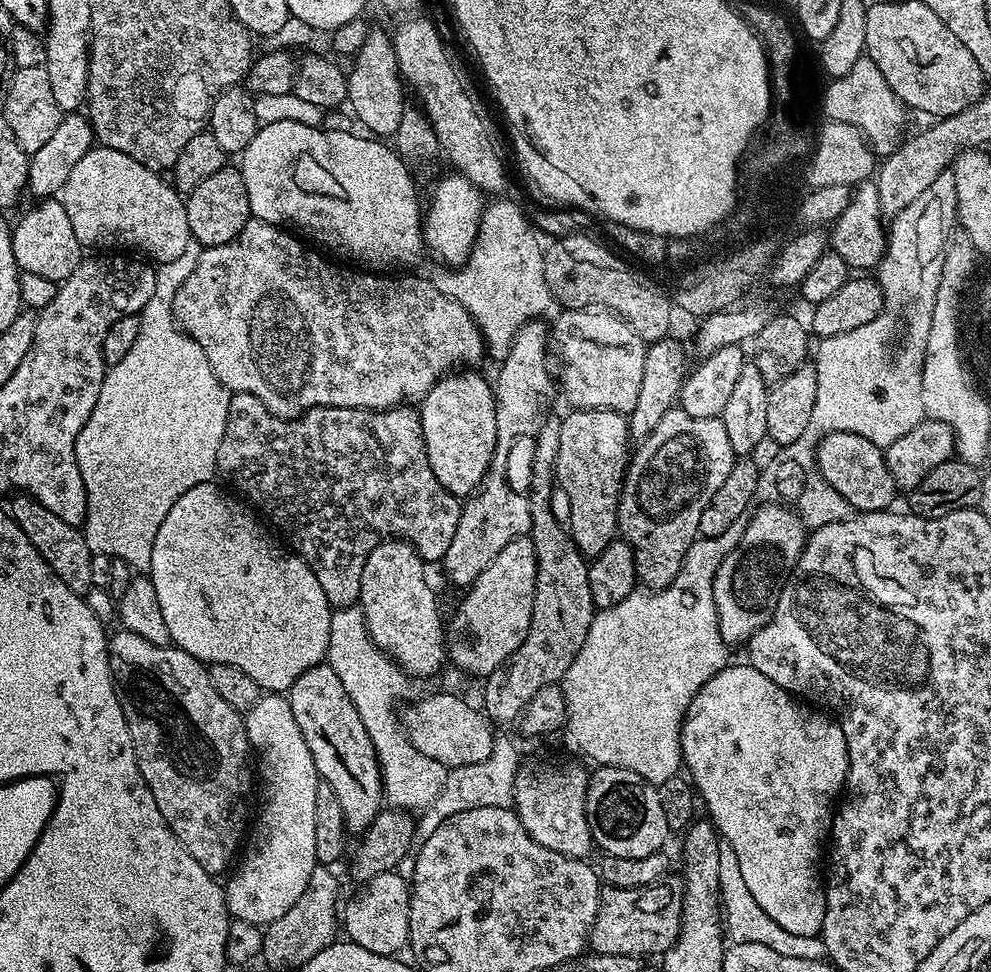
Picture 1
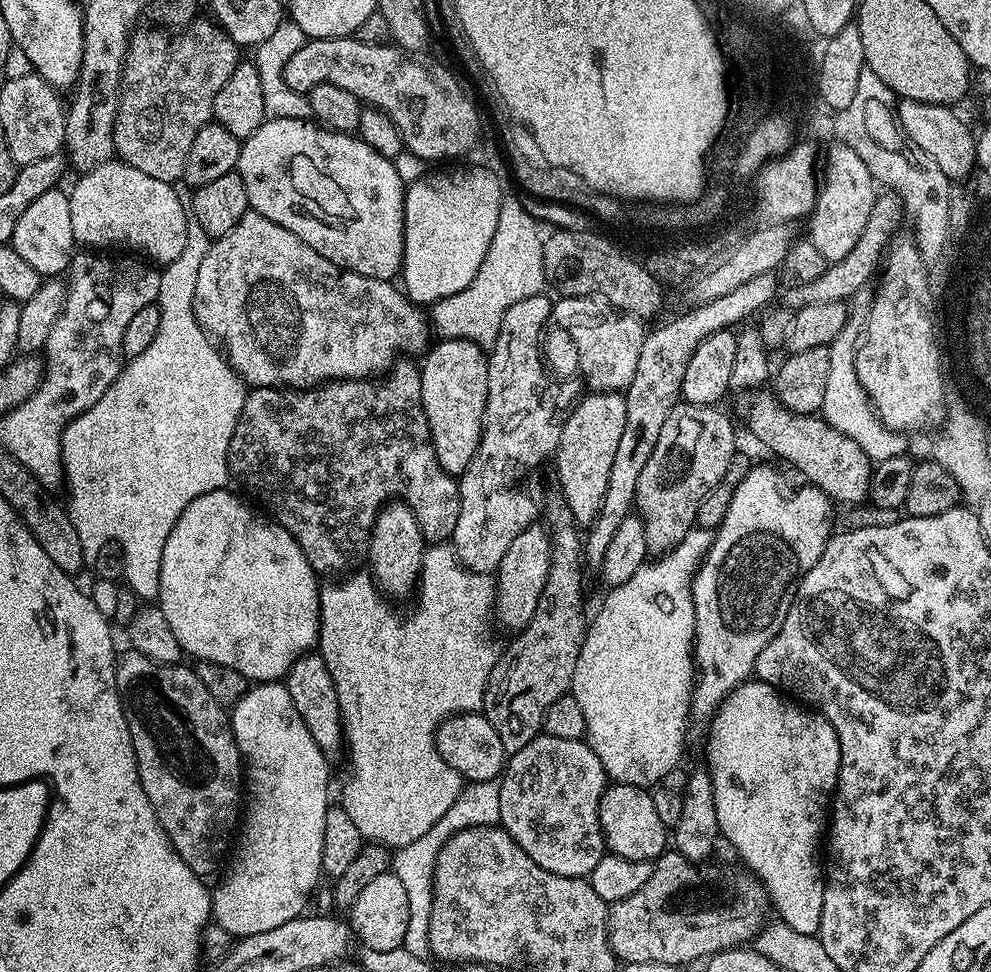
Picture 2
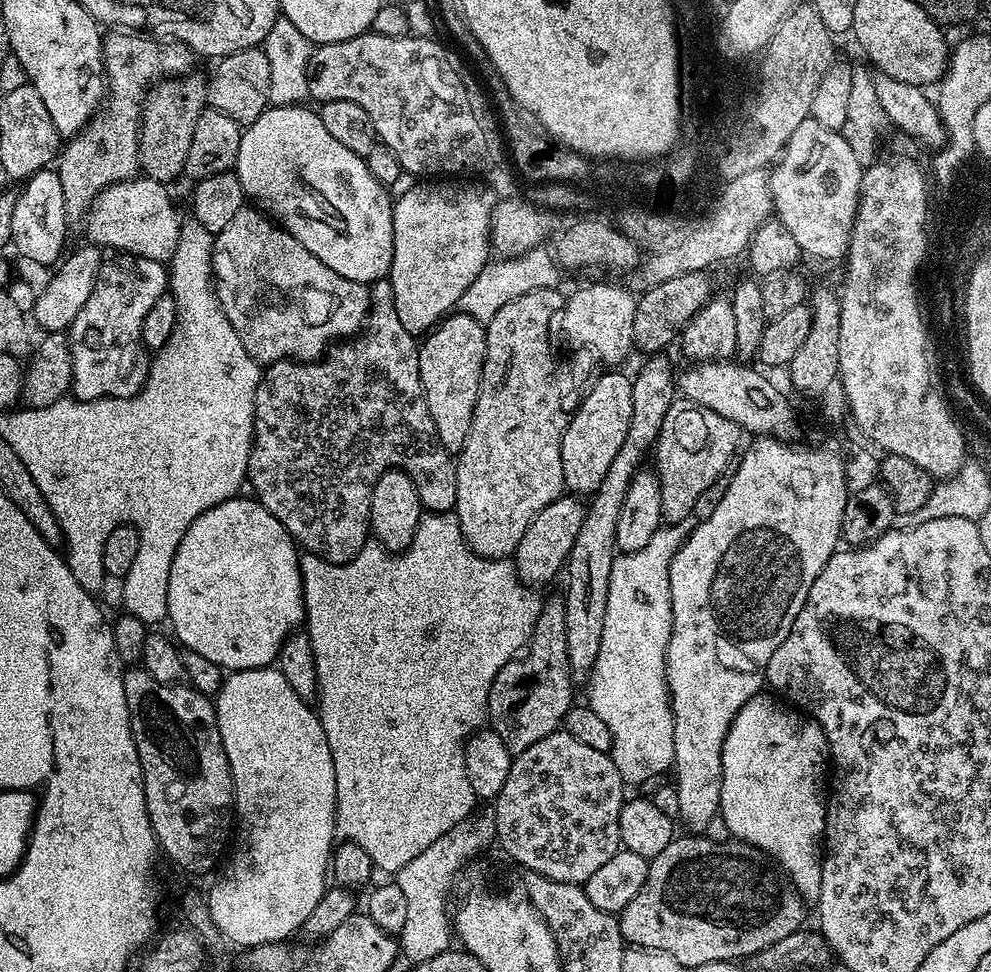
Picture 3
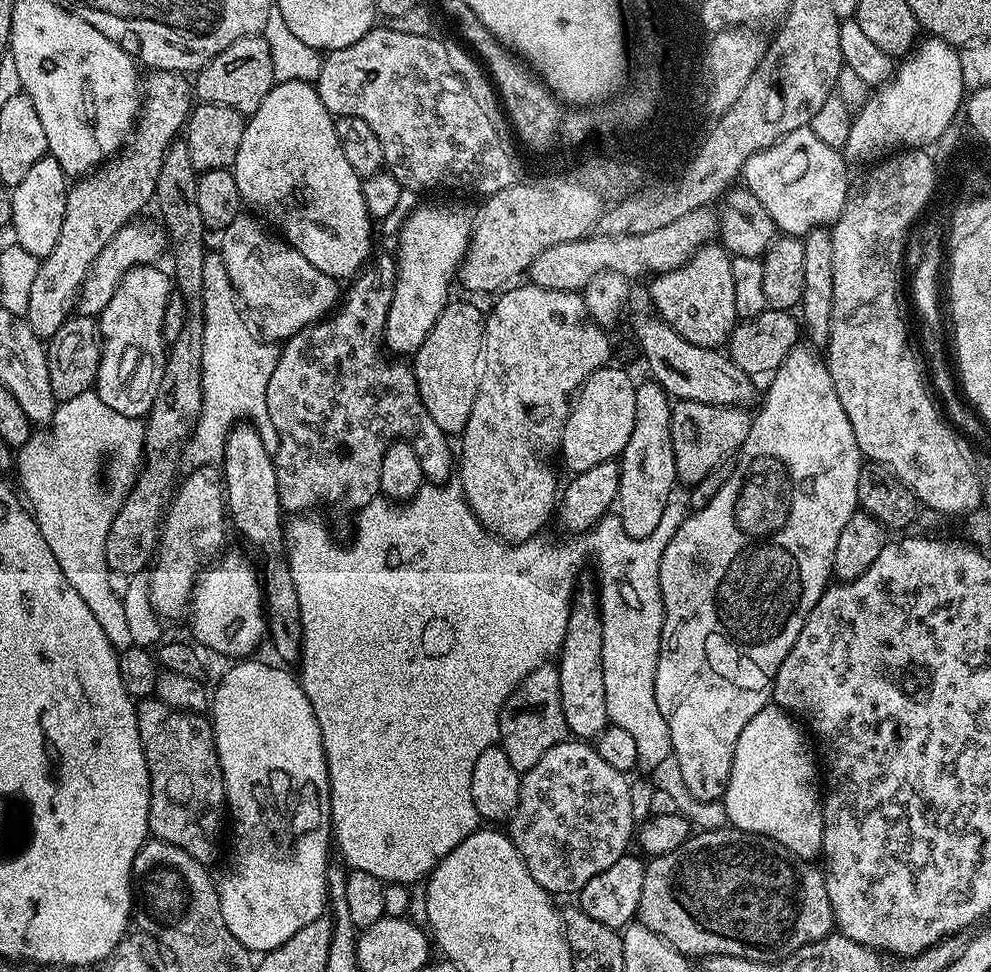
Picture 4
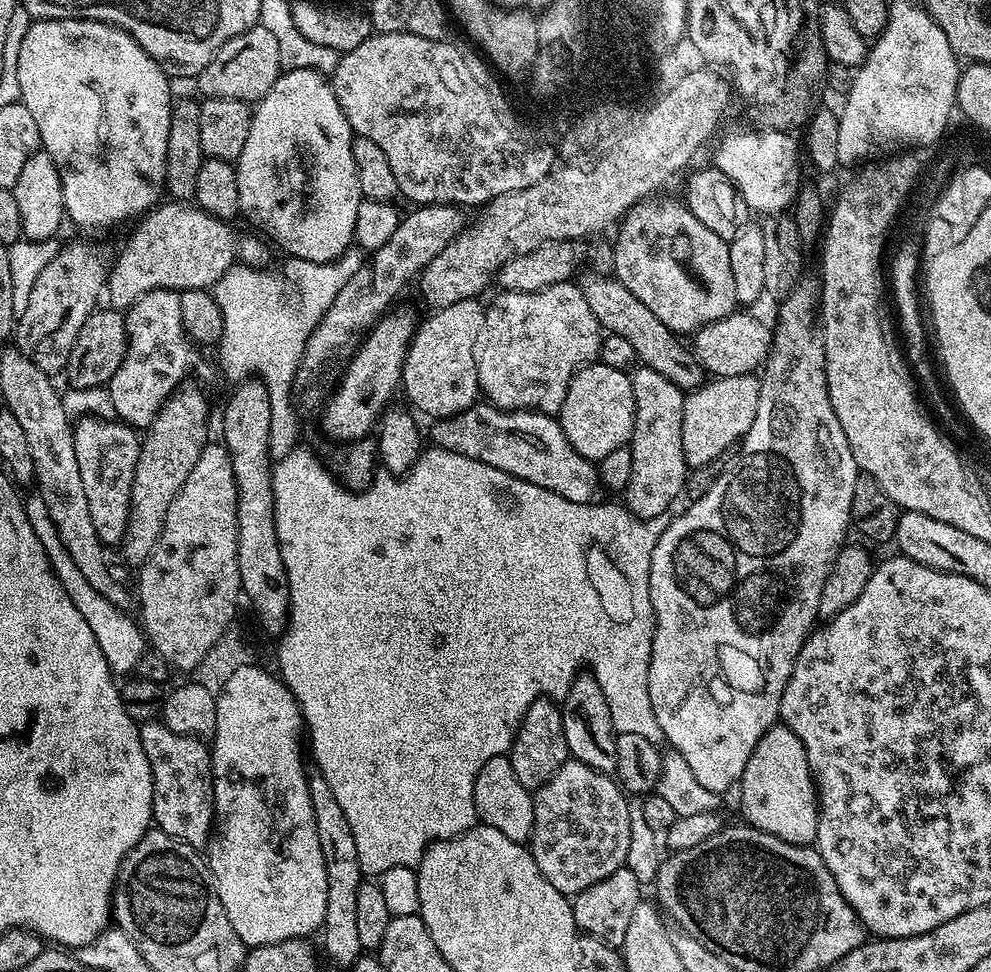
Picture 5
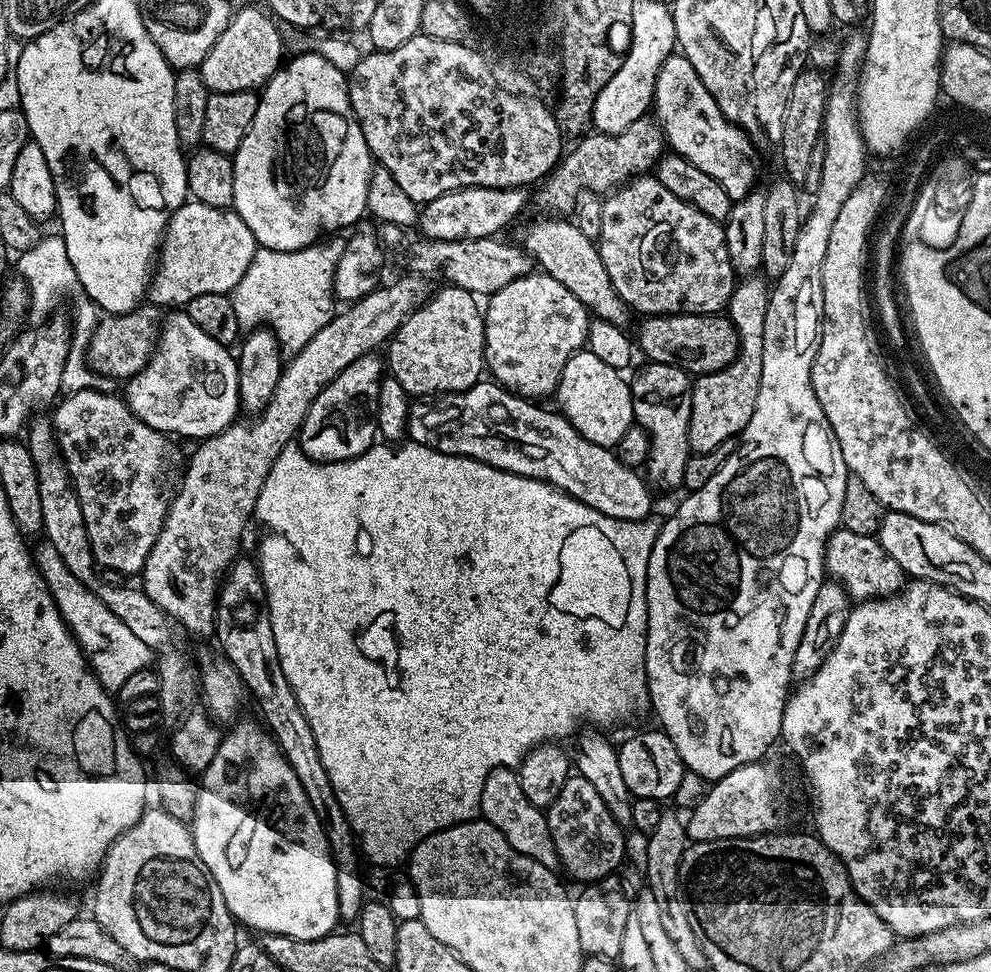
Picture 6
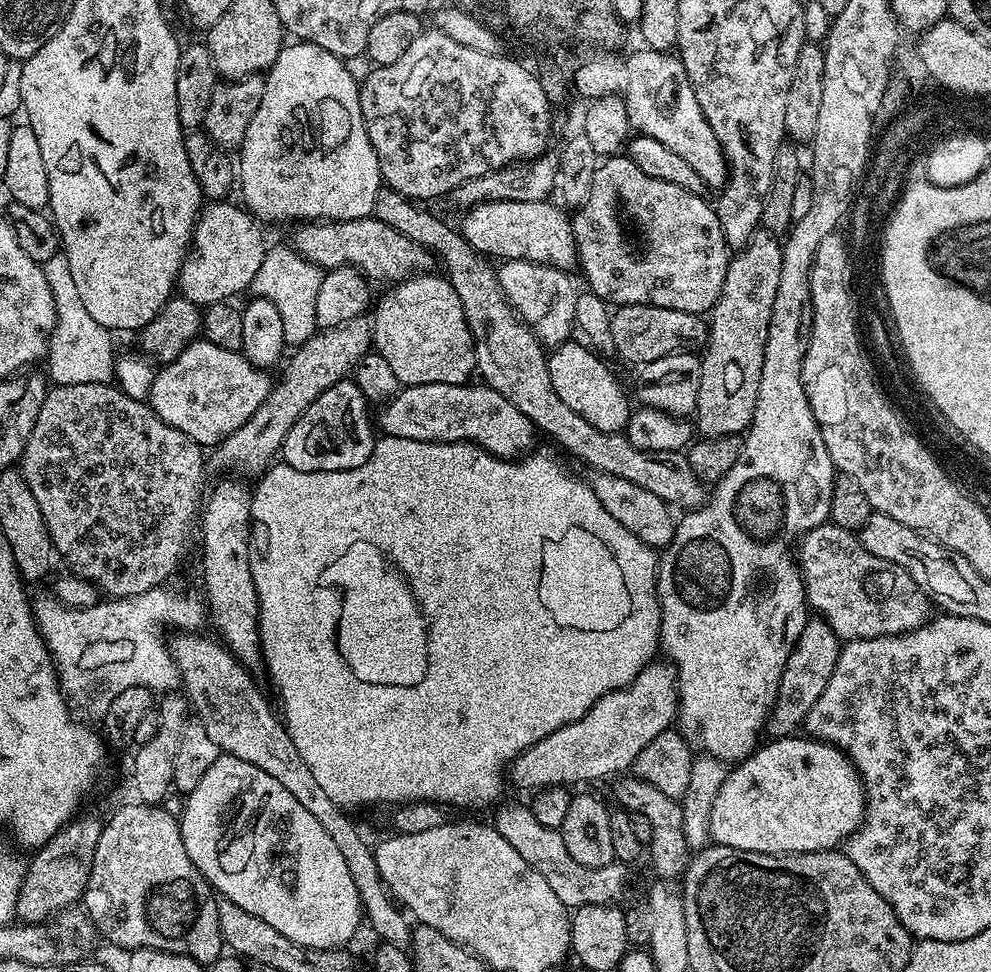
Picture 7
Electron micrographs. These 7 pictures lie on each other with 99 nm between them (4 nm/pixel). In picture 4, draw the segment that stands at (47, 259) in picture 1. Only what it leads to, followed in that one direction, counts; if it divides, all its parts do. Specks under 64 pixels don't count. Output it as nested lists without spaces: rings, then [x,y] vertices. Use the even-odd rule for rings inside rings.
[[[51,155],[38,158],[34,166],[12,189],[12,222],[10,232],[13,232],[15,243],[26,250],[26,254],[43,258],[54,250],[58,242],[58,234],[62,231],[62,218],[66,218],[66,198],[70,187],[69,177],[64,175],[62,166]]]

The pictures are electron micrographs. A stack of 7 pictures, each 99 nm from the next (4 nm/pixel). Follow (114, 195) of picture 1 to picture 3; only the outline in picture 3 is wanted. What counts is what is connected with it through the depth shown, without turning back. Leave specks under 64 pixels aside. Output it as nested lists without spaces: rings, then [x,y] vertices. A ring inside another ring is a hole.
[[[145,176],[112,184],[99,195],[89,209],[86,218],[86,225],[88,224],[86,228],[87,241],[100,248],[114,247],[115,251],[127,255],[146,257],[161,262],[169,261],[180,240],[181,219],[168,191],[169,189],[165,185]]]

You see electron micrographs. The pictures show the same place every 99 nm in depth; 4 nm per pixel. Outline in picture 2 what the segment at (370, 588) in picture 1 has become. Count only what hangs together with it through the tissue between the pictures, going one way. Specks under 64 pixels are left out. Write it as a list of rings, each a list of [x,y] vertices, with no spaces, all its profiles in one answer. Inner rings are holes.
[[[400,498],[385,503],[376,513],[366,557],[367,563],[372,563],[370,575],[376,581],[379,591],[389,597],[396,594],[402,596],[408,591],[411,593],[418,584],[420,559],[424,557],[425,547],[424,531],[420,529],[418,518],[410,506]]]

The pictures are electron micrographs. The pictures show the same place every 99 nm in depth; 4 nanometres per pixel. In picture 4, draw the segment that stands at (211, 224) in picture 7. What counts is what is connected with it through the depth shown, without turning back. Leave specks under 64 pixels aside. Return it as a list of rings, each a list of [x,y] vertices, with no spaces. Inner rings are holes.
[[[133,222],[118,230],[118,234],[114,234],[114,238],[106,242],[102,254],[98,254],[98,258],[90,266],[80,287],[80,294],[76,298],[79,315],[99,317],[106,302],[114,298],[114,290],[118,282],[122,282],[122,278],[130,269],[136,268],[139,264],[156,264],[159,261],[159,256],[164,252],[164,244],[166,248],[165,229],[159,223],[156,223],[157,225],[140,223]]]

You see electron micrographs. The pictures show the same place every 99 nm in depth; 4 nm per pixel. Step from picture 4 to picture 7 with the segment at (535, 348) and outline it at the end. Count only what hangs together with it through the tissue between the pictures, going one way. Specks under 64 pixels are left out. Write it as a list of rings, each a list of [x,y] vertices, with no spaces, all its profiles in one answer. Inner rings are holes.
[[[505,260],[499,265],[498,275],[510,306],[528,323],[541,344],[555,346],[573,339],[578,287],[569,273],[529,260]]]

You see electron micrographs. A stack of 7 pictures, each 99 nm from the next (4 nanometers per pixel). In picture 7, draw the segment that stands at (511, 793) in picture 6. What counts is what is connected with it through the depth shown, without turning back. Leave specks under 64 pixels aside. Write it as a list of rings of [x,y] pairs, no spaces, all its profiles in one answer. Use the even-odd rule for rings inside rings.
[[[508,804],[505,808],[500,808],[496,812],[494,826],[542,878],[550,885],[550,890],[558,897],[558,902],[562,902],[565,908],[575,910],[582,906],[591,904],[616,904],[624,896],[624,883],[627,882],[628,876],[625,865],[619,862],[613,862],[604,865],[601,868],[591,868],[582,866],[570,854],[566,848],[566,842],[563,841],[563,834],[560,830],[550,826],[542,826],[538,818],[534,818],[531,807],[520,804]]]

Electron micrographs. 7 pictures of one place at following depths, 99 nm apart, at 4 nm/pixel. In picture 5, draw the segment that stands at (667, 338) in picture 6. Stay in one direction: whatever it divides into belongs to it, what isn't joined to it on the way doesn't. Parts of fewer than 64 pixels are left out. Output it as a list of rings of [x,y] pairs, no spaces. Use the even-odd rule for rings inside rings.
[[[737,310],[730,313],[726,318],[722,318],[718,322],[710,322],[706,326],[702,326],[691,337],[690,347],[692,355],[695,356],[709,377],[717,376],[747,376],[755,373],[757,369],[763,365],[768,358],[768,351],[772,345],[772,328],[764,325],[756,316],[751,316],[751,311]]]

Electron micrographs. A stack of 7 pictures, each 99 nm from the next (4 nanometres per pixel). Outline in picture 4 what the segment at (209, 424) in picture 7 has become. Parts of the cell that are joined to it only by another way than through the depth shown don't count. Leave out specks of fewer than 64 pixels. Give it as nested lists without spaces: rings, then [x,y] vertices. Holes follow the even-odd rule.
[[[156,264],[130,269],[98,317],[102,343],[94,391],[118,414],[147,417],[162,383],[166,357],[162,318],[166,318],[166,302],[174,291],[173,277],[164,272]]]

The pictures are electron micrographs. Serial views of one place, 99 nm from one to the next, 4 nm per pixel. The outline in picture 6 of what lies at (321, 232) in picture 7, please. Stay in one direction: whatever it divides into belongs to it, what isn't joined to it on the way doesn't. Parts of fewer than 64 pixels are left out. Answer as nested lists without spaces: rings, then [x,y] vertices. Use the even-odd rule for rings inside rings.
[[[380,224],[378,228],[380,243],[385,249],[400,248],[400,252],[404,255],[404,264],[409,273],[435,278],[440,275],[444,282],[451,287],[461,288],[467,292],[471,292],[480,298],[487,298],[495,294],[498,290],[502,290],[502,286],[510,286],[510,282],[514,282],[518,278],[528,275],[533,271],[534,261],[519,243],[503,244],[500,238],[496,236],[487,236],[486,238],[474,238],[473,240],[430,240],[427,238],[419,238],[420,240],[408,240],[404,244],[405,229],[394,226],[393,224]]]

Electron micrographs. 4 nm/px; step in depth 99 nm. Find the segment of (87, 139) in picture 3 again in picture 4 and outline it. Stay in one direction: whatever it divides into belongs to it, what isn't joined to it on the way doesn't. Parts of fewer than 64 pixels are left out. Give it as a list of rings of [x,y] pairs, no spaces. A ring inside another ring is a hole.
[[[159,70],[149,71],[147,75],[142,84],[144,101],[132,135],[111,160],[87,176],[79,177],[69,187],[66,218],[62,218],[58,242],[54,250],[40,260],[38,274],[28,282],[26,319],[30,330],[38,337],[51,338],[58,326],[73,315],[82,282],[106,242],[110,242],[118,230],[133,223],[147,204],[153,203],[162,158],[188,123],[188,114],[194,107],[194,88],[189,77]]]

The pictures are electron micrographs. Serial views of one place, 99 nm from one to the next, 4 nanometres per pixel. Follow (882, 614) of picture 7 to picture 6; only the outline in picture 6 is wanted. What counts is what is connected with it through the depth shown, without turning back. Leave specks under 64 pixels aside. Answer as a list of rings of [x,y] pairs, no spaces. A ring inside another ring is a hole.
[[[839,527],[828,538],[824,551],[824,567],[833,581],[839,582],[847,590],[853,601],[874,600],[881,596],[893,596],[906,583],[906,574],[886,550],[882,550],[876,536],[854,534]]]

